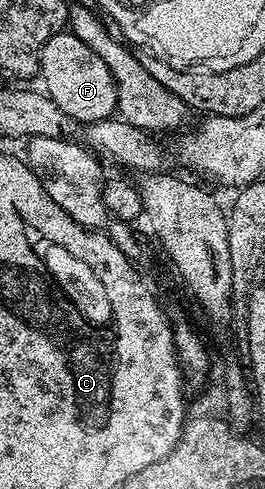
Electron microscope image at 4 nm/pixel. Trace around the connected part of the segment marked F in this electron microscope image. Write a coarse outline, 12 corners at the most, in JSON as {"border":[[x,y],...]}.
{"border":[[70,30],[40,51],[43,91],[82,126],[116,112],[106,62]]}

